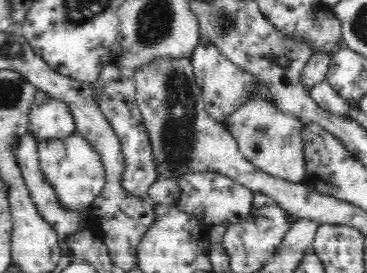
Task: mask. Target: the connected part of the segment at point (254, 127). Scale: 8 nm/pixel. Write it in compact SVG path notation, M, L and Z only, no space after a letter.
M250 99L225 119L225 127L237 141L239 152L258 169L269 173L273 177L299 183L306 176L304 159L304 140L301 136L303 124L297 117L280 111L272 101L265 99Z

